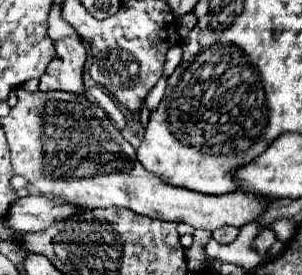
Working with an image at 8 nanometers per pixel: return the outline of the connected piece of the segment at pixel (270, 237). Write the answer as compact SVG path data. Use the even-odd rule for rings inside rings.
M263 229L263 231L255 237L253 245L255 245L255 249L257 249L259 253L265 253L265 251L269 251L269 247L271 247L275 241L277 241L275 231L273 231L273 229Z

